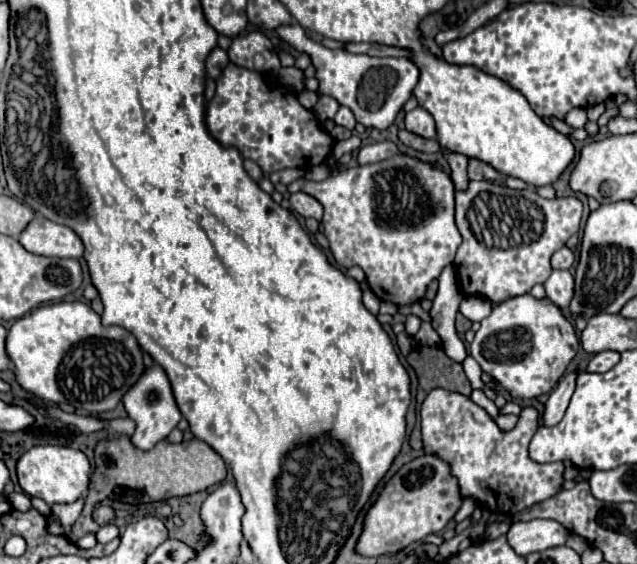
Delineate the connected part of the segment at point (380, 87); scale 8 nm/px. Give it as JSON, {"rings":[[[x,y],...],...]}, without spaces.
{"rings":[[[297,23],[279,27],[279,37],[295,47],[299,53],[311,57],[315,67],[315,79],[319,81],[317,95],[329,95],[339,105],[349,107],[357,119],[357,123],[375,129],[387,129],[405,101],[411,97],[413,87],[419,81],[419,69],[407,57],[369,57],[369,55],[353,55],[343,49],[327,49],[315,41],[311,41],[305,29]]]}

